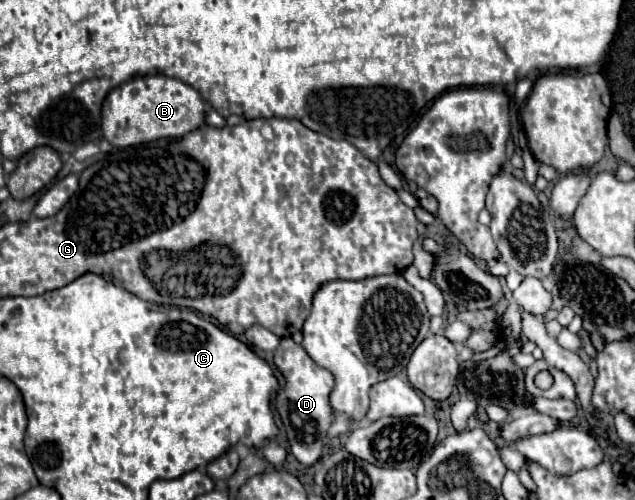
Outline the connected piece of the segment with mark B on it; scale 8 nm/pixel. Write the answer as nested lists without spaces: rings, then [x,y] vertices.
[[[164,75],[134,77],[108,93],[102,103],[102,133],[114,147],[128,147],[160,137],[182,137],[204,123],[204,101],[190,85]]]

